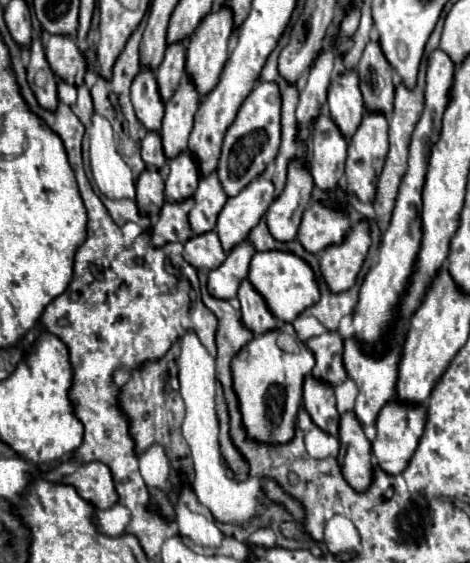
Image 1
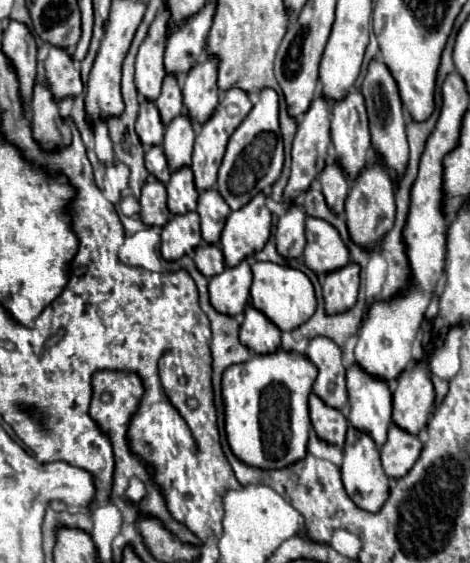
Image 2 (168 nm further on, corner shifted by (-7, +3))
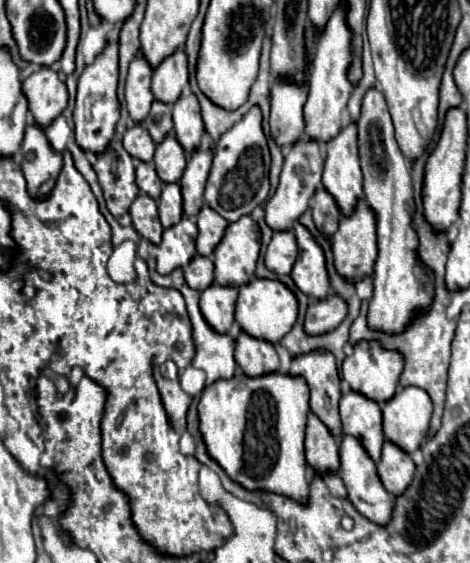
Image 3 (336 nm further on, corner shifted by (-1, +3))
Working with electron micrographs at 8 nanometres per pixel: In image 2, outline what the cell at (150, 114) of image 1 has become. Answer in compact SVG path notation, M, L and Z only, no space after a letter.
M141 99L135 131L137 131L143 147L153 147L153 145L163 143L163 125L161 125L159 111L157 111L155 103Z

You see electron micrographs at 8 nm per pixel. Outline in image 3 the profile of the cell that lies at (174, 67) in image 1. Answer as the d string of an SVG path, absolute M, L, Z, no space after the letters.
M155 101L147 119L143 121L143 125L147 127L147 131L151 133L153 141L159 143L165 135L171 133L173 129L173 119L171 119L171 105L163 103L163 101Z

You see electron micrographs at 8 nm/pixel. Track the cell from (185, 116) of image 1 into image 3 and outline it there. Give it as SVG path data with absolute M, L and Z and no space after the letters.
M169 133L157 145L153 163L155 163L155 169L159 171L159 177L165 183L181 179L181 175L185 171L185 165L187 165L187 155L185 155L185 149L181 147L181 143L177 141L177 137L173 133Z

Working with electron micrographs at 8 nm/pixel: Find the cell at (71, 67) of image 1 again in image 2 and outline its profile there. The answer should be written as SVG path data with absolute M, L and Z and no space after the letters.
M51 47L45 63L45 81L49 85L49 91L55 101L67 99L67 97L77 97L83 91L83 83L79 73L75 71L73 59L67 55L65 49Z

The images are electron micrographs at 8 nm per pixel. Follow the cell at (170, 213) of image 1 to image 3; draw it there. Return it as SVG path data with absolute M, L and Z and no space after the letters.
M183 217L177 225L163 231L163 241L157 251L157 271L167 275L177 267L183 267L195 255L197 225Z

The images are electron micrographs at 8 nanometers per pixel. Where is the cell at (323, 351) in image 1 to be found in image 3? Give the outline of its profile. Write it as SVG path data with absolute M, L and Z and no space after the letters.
M315 349L293 357L291 375L303 375L311 389L311 411L331 427L335 437L341 435L339 419L339 399L341 399L341 379L335 365L335 357L327 349Z

